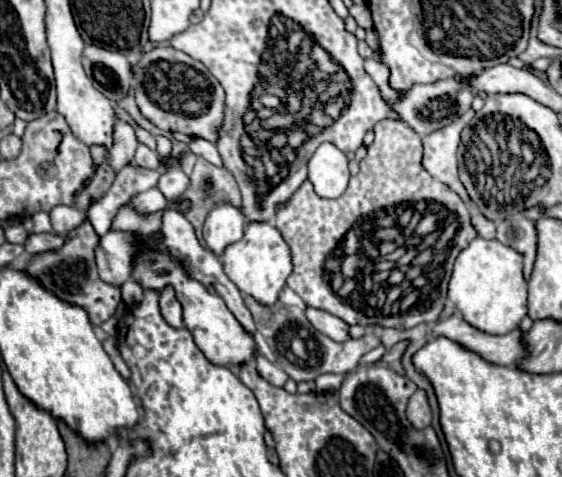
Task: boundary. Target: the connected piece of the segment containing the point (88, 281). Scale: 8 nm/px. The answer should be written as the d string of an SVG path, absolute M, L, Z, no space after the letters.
M86 220L64 236L64 244L60 248L32 254L26 260L26 266L22 268L22 272L26 272L30 278L34 278L48 292L56 294L62 302L84 308L94 326L102 326L108 318L112 318L122 300L120 286L108 284L108 282L100 280L100 276L98 276L96 258L94 258L98 242L100 242L100 236L94 232L90 220Z

